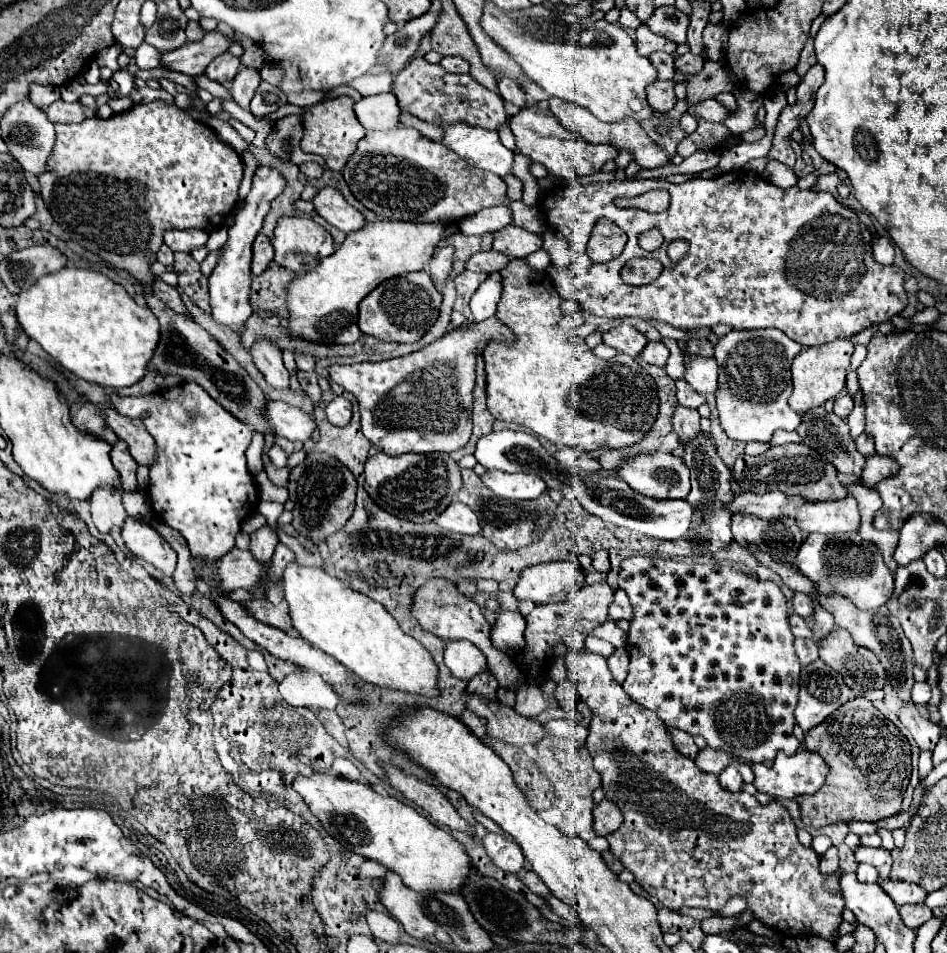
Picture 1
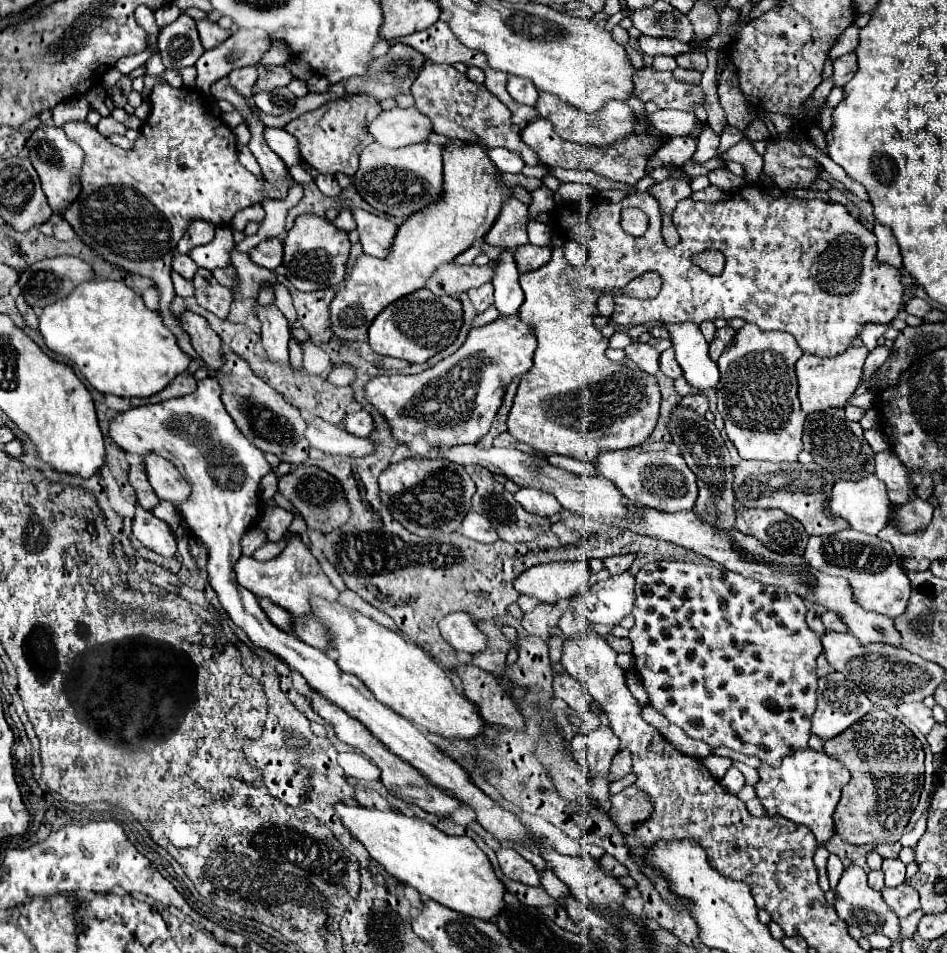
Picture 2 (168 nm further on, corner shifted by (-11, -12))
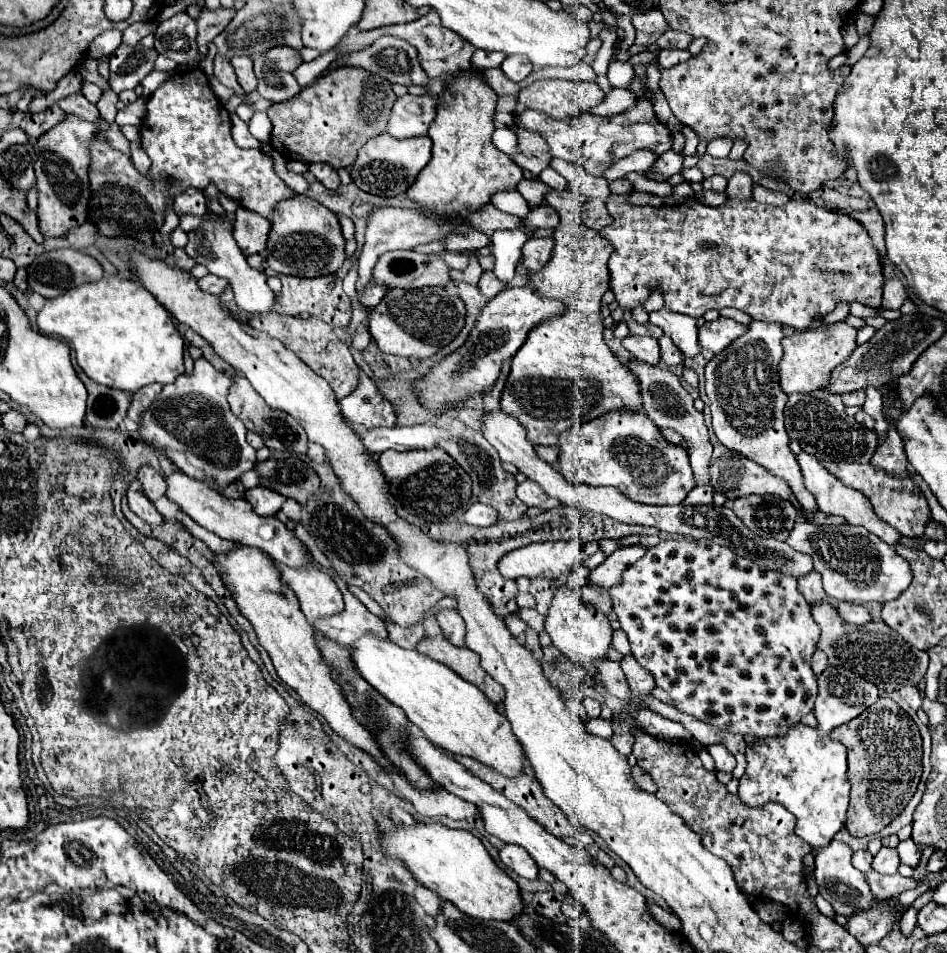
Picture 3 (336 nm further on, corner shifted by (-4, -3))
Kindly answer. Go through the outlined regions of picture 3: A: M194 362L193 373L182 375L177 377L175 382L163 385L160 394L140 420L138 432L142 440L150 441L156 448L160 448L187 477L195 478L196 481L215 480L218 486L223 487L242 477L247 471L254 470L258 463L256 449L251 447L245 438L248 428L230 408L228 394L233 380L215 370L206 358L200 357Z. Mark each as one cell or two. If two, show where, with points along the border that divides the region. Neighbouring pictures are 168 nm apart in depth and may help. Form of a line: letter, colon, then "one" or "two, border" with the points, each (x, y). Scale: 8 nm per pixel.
A: one

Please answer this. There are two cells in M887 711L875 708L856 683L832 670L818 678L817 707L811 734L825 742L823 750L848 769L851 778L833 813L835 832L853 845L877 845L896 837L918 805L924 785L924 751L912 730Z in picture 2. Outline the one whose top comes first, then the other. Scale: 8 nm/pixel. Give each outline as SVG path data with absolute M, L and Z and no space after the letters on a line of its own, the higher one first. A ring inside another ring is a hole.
M832 670L817 681L817 707L811 718L811 734L820 737L824 742L837 738L837 735L849 730L850 726L859 722L873 708L870 699L856 683L850 682L844 674Z
M873 708L849 730L823 745L826 755L848 769L851 778L833 813L835 832L853 845L877 845L896 837L918 805L924 785L924 751L912 730L887 711Z

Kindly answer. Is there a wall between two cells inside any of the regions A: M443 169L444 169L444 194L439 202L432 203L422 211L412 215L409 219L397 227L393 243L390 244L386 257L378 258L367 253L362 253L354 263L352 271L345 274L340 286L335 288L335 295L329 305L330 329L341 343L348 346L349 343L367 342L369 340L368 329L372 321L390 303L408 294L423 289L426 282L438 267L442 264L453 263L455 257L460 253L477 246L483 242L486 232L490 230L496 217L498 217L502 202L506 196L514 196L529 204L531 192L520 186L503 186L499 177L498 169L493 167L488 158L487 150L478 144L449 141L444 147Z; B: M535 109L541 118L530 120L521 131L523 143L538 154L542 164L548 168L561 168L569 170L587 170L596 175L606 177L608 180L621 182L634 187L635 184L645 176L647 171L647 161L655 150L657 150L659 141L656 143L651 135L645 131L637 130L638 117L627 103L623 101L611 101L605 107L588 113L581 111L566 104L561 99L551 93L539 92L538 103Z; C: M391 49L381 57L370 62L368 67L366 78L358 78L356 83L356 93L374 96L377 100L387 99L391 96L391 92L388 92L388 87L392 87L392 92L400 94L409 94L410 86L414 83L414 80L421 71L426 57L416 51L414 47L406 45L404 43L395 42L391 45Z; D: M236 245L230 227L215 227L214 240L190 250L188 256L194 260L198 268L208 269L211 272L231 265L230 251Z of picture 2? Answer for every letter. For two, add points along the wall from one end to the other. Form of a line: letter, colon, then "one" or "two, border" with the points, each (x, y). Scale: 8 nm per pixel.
A: one
B: two, border (541, 118), (547, 118), (553, 130), (562, 138), (596, 146), (621, 140), (636, 129)
C: one
D: one

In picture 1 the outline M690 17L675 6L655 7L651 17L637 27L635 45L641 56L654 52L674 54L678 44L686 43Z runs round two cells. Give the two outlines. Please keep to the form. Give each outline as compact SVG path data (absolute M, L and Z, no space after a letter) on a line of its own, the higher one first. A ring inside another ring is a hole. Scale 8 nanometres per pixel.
M675 6L655 7L651 17L645 21L644 25L649 27L656 35L661 35L665 39L683 44L687 40L687 32L690 17L679 11Z
M641 24L635 32L635 45L637 46L639 55L649 56L654 52L674 54L678 43L670 39L665 39L665 37L661 37L661 35L656 35L653 31L649 30L647 25Z

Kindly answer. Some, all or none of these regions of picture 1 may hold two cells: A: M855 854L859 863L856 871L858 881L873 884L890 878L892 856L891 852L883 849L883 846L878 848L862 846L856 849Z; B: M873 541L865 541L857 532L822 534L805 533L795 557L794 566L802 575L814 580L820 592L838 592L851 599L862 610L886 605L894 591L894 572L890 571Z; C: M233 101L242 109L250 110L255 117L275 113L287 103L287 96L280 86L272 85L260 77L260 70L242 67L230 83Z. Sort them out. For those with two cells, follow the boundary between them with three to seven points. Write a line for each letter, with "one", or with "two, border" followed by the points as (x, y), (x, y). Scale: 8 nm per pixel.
A: two, border (859, 864), (861, 862), (870, 863), (875, 868), (879, 879)
B: one
C: two, border (262, 80), (249, 102), (250, 109)

